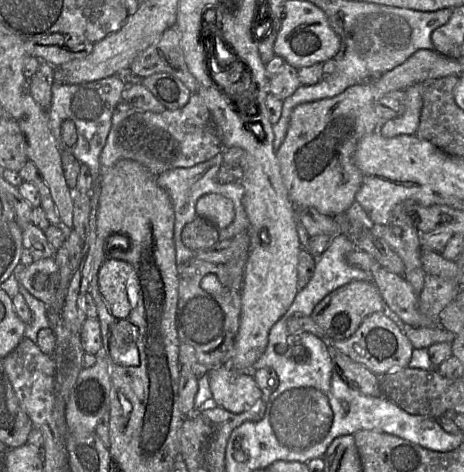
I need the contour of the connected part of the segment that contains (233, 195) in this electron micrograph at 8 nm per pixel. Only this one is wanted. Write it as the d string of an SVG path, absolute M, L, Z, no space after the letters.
M223 151L213 158L192 167L174 168L157 176L158 185L168 193L174 208L174 241L176 247L176 263L179 268L182 265L187 264L194 255L194 253L182 243L181 233L187 224L193 222L198 217L195 206L201 197L214 193L220 194L233 202L234 218L229 226L219 230L219 241L224 241L247 232L249 228L249 221L242 205L242 198L244 196L244 188L242 184L238 182L221 184L217 181L217 173L220 170L222 161Z

